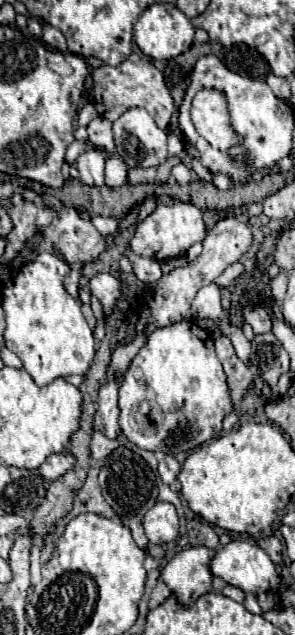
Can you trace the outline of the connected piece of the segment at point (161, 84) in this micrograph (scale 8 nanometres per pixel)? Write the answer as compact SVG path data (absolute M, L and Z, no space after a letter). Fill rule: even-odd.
M134 52L120 66L100 66L100 68L96 68L92 72L92 78L94 78L94 88L92 88L94 106L96 106L96 110L102 118L114 122L128 108L140 106L140 108L146 108L152 114L152 118L156 120L156 124L162 130L168 130L168 122L174 114L174 102L172 102L170 90L166 88L162 72L148 58Z

